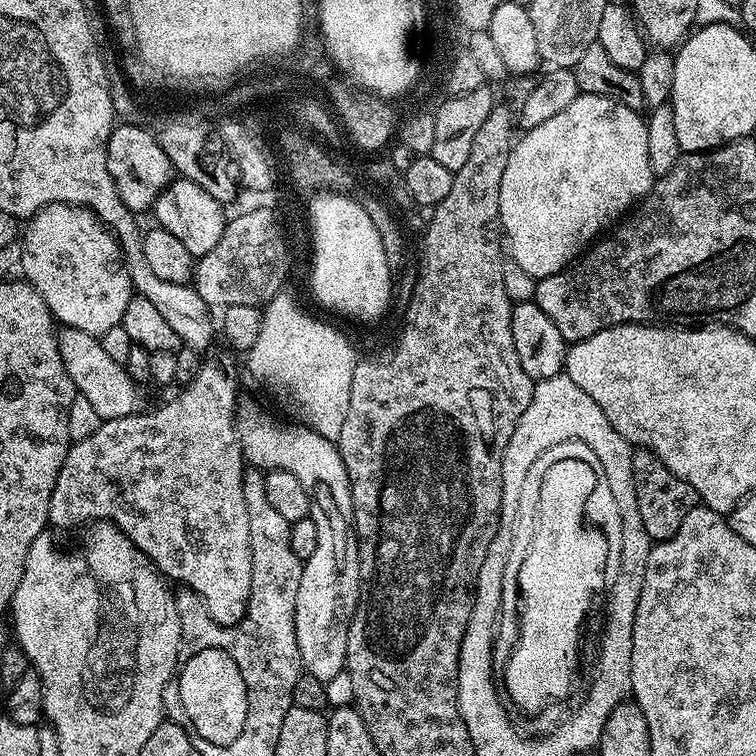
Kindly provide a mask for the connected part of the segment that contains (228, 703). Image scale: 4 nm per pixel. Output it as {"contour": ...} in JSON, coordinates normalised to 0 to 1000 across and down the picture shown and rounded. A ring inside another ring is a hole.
{"contour":[[[292,857],[253,864],[242,874],[241,884],[242,888],[245,884],[254,889],[249,899],[237,901],[235,905],[246,944],[251,944],[257,962],[272,975],[272,981],[283,981],[284,985],[302,983],[323,958],[323,905],[319,885],[308,880],[302,862]]]}

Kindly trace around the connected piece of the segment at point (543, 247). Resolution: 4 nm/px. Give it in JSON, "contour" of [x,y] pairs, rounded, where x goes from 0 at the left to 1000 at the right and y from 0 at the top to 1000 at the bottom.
{"contour":[[[775,122],[762,127],[759,135],[754,135],[754,140],[749,140],[749,146],[742,146],[739,151],[733,151],[733,156],[726,156],[725,160],[717,161],[717,167],[706,167],[705,169],[697,171],[692,179],[693,181],[689,185],[687,181],[679,189],[675,214],[669,214],[669,230],[664,230],[661,300],[665,311],[669,313],[671,327],[672,323],[677,327],[675,343],[684,348],[685,352],[690,352],[696,357],[696,362],[701,362],[705,369],[712,372],[724,365],[731,365],[733,362],[747,358],[795,308],[808,303],[837,271],[852,263],[852,259],[862,249],[865,234],[860,225],[860,204],[854,204],[853,155],[848,149],[823,140],[816,132],[808,132],[784,122]]]}

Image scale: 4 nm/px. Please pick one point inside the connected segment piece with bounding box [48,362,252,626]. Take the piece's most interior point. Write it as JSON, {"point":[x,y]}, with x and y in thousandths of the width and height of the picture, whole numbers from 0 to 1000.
{"point":[228,635]}

